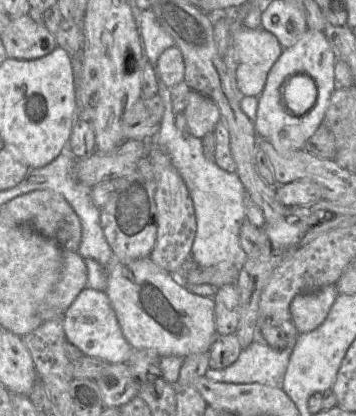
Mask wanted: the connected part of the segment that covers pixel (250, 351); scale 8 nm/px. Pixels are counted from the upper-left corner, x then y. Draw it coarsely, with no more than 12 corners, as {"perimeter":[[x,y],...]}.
{"perimeter":[[296,338],[283,349],[253,341],[206,378],[282,387]]}

